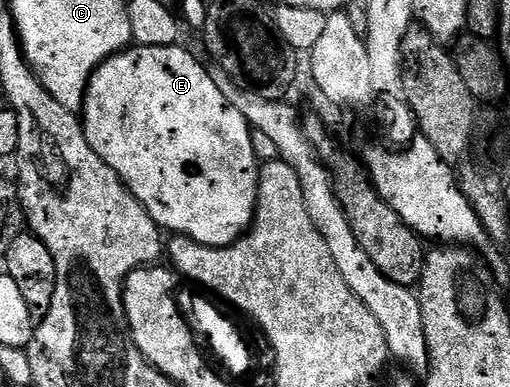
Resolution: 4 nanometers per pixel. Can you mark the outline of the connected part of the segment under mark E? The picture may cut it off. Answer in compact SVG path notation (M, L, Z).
M129 46L102 61L84 91L82 123L94 154L118 174L165 233L189 236L202 246L225 248L252 227L261 170L252 145L252 129L240 111L226 102L222 90L214 86L211 71L204 69L184 46Z

